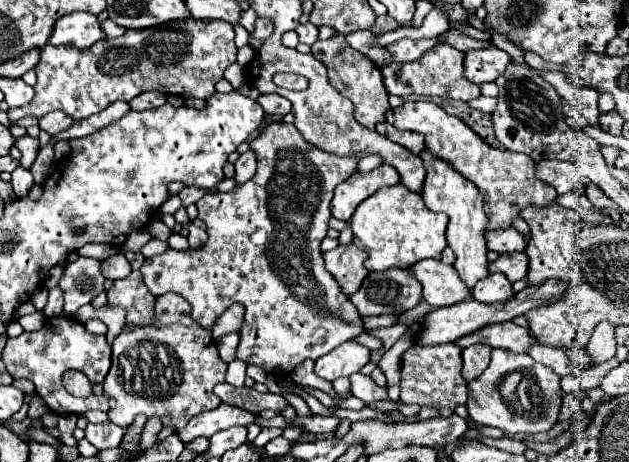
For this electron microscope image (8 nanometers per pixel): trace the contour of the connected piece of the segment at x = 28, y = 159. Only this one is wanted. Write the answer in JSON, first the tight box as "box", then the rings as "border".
{"box":[16,135,40,167],"border":[[[24,135],[24,137],[20,137],[18,141],[16,141],[16,147],[22,151],[22,163],[24,163],[24,167],[26,165],[32,165],[32,155],[36,155],[38,153],[38,149],[40,149],[40,143],[38,143],[38,139],[36,137],[30,137],[30,135]]]}

